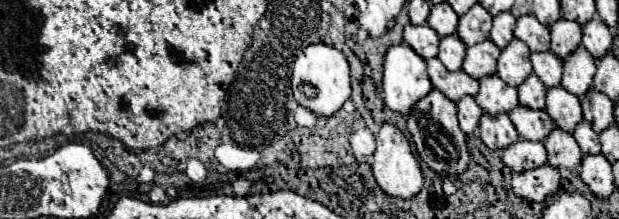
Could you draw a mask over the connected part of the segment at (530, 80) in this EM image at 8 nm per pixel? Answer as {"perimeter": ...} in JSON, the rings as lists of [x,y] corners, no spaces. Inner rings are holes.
{"perimeter":[[[531,73],[519,87],[519,103],[531,109],[545,109],[545,85],[537,81],[537,75]]]}

